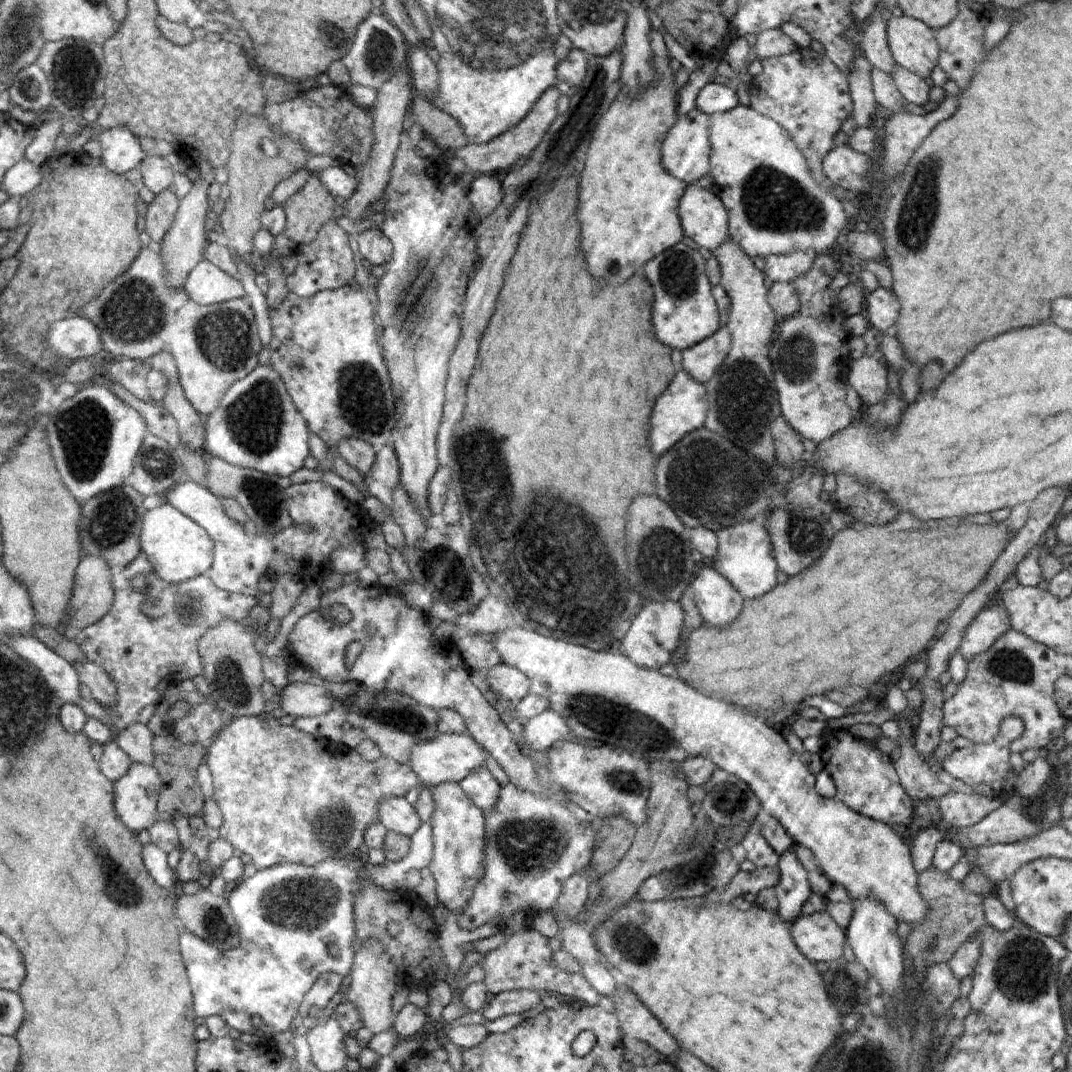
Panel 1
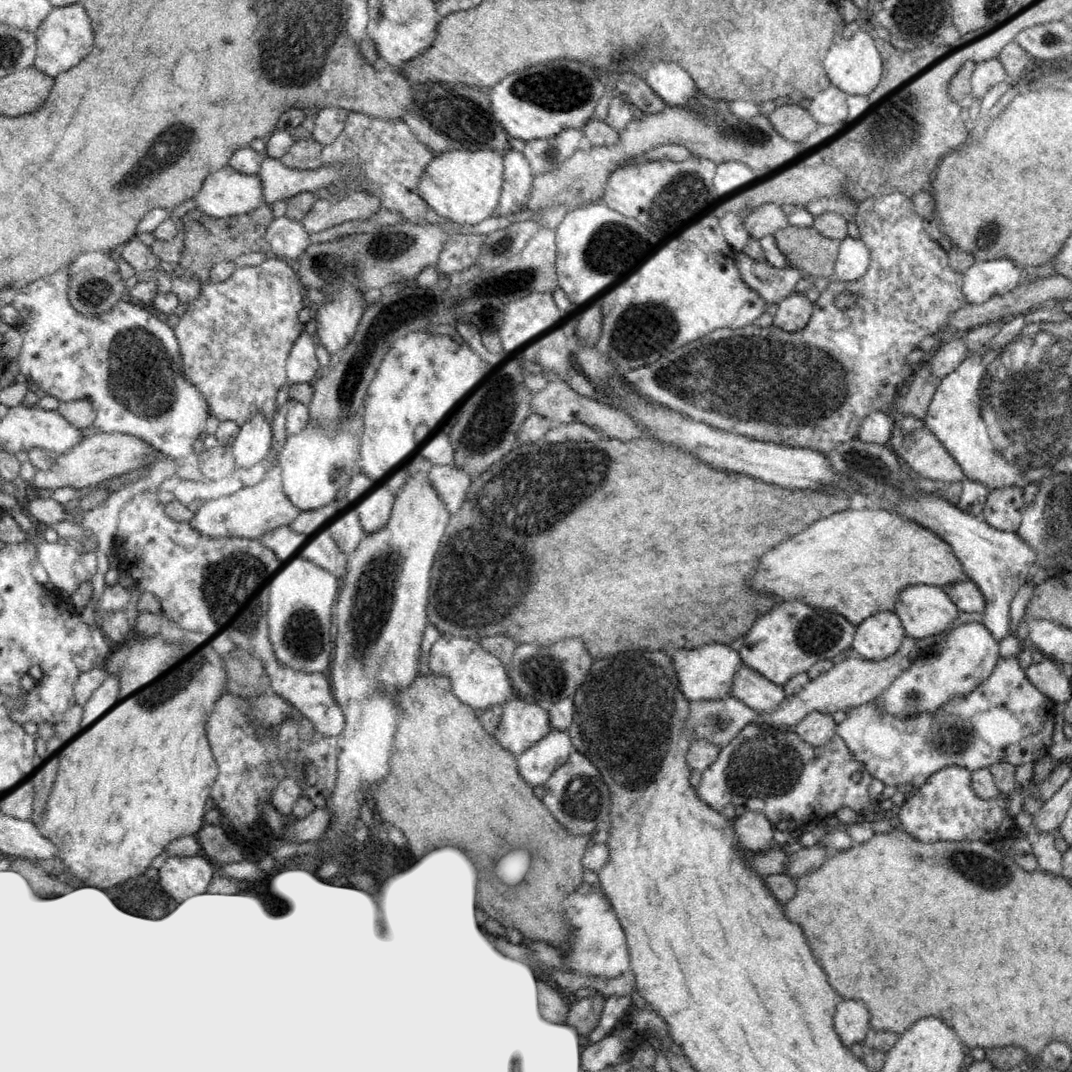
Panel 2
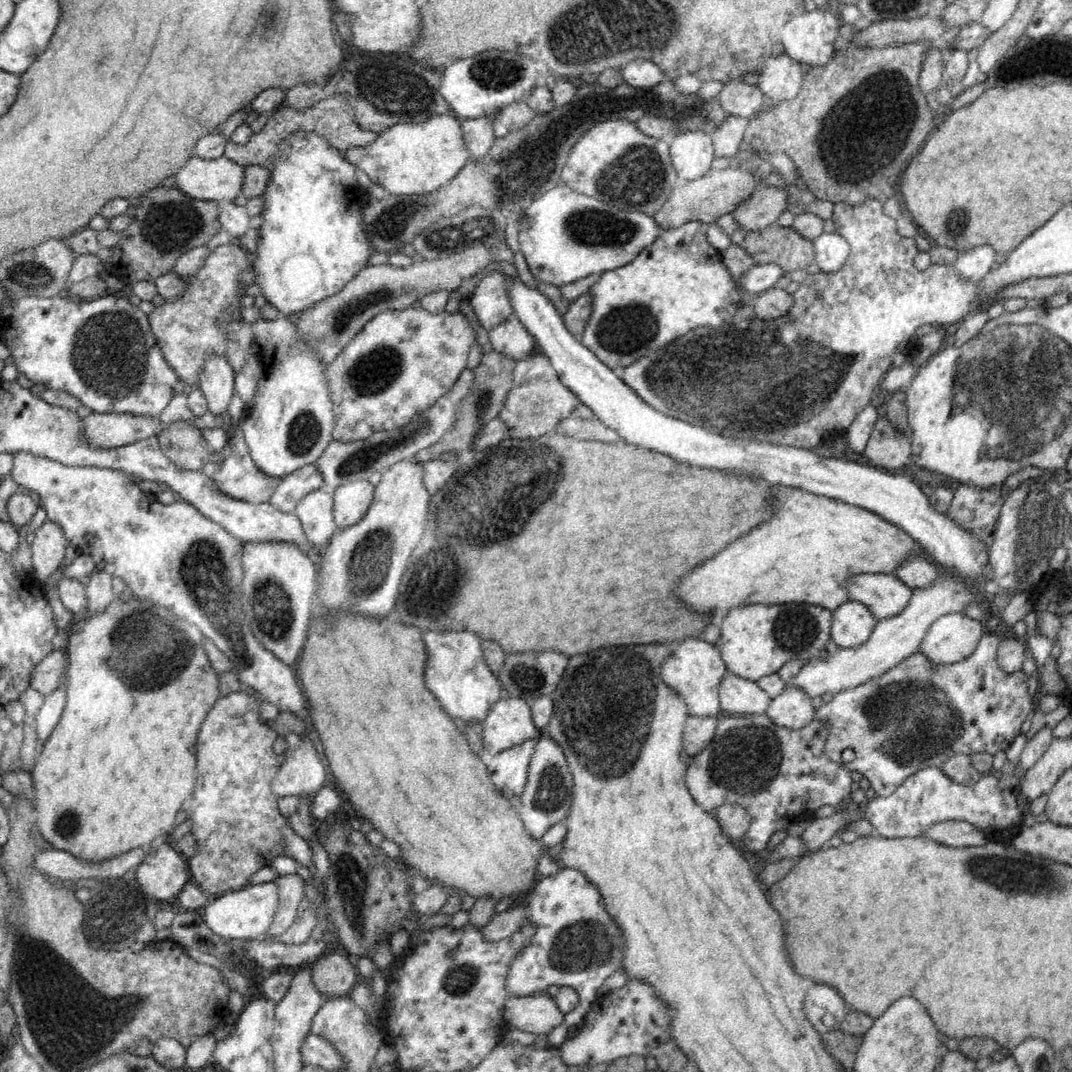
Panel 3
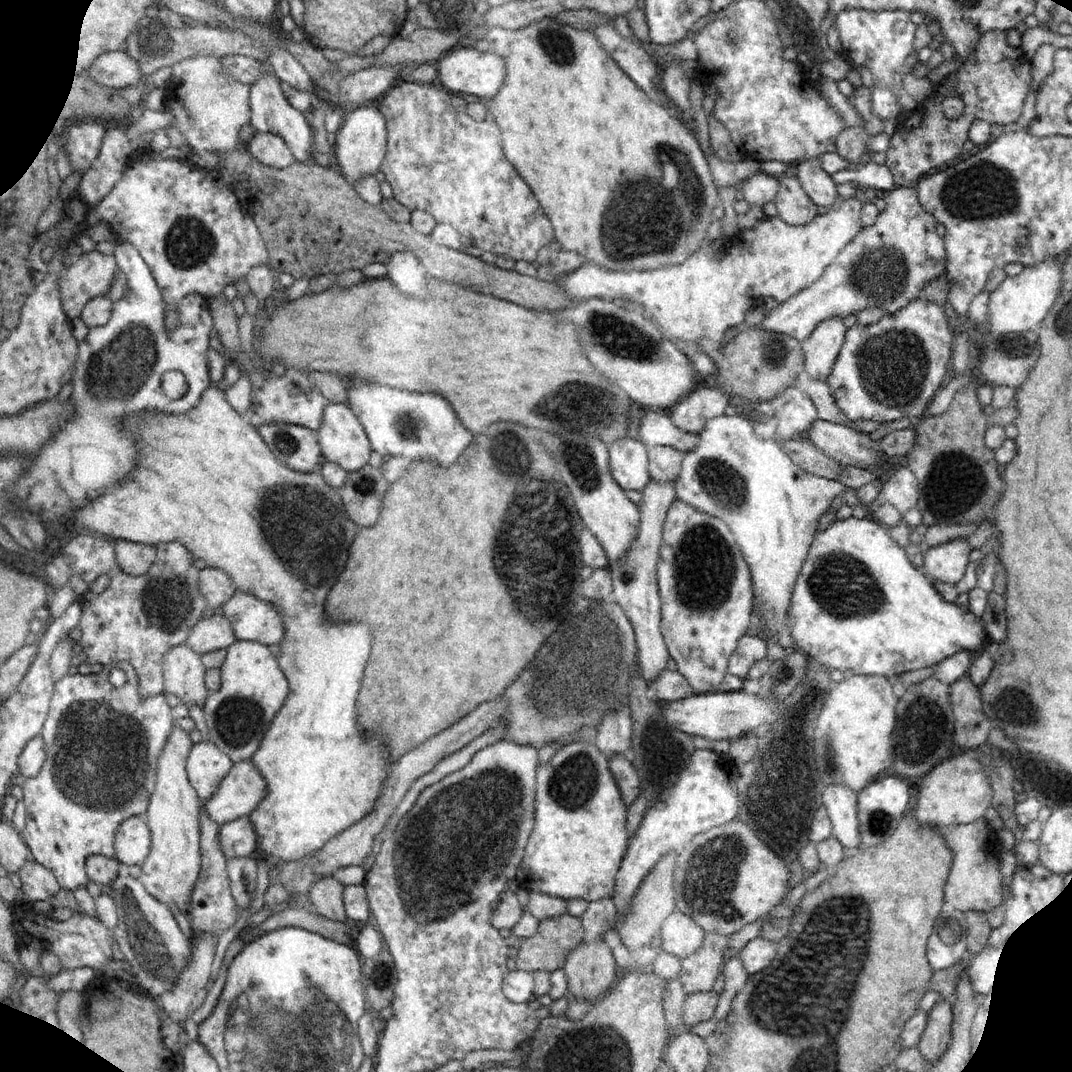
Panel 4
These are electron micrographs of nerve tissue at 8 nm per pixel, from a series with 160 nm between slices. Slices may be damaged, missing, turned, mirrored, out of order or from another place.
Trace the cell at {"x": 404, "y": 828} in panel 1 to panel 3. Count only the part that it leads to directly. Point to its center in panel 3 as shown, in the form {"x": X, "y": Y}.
{"x": 216, "y": 383}

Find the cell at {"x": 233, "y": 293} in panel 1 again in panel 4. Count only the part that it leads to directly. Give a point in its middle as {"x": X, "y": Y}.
{"x": 681, "y": 936}

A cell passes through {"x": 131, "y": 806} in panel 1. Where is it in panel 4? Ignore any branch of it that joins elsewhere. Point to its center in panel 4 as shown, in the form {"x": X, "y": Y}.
{"x": 946, "y": 562}

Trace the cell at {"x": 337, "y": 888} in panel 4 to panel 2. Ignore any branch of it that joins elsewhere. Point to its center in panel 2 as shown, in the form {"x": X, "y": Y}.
{"x": 919, "y": 451}

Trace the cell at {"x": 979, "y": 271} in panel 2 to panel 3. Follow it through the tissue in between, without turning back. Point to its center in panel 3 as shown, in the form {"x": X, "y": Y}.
{"x": 975, "y": 264}

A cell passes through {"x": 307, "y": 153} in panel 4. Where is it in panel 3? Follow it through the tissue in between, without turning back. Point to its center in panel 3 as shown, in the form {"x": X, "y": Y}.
{"x": 292, "y": 1016}

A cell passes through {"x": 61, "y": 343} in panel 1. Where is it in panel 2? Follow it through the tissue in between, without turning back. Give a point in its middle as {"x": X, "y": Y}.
{"x": 675, "y": 87}

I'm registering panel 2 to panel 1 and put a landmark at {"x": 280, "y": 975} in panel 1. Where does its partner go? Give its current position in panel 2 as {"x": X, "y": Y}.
{"x": 64, "y": 368}

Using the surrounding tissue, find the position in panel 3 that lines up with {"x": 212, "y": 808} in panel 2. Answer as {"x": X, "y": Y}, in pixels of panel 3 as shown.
{"x": 191, "y": 807}

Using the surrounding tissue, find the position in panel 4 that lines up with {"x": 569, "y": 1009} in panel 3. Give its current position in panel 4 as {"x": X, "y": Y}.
{"x": 94, "y": 305}

